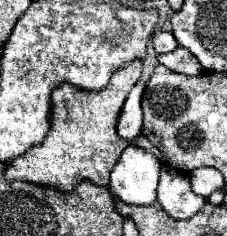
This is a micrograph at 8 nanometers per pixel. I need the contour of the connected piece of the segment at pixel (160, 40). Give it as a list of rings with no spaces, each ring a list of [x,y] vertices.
[[[156,31],[152,35],[152,45],[154,45],[154,51],[156,53],[168,53],[168,51],[174,51],[178,47],[178,41],[174,39],[172,33],[162,33],[162,31]]]

